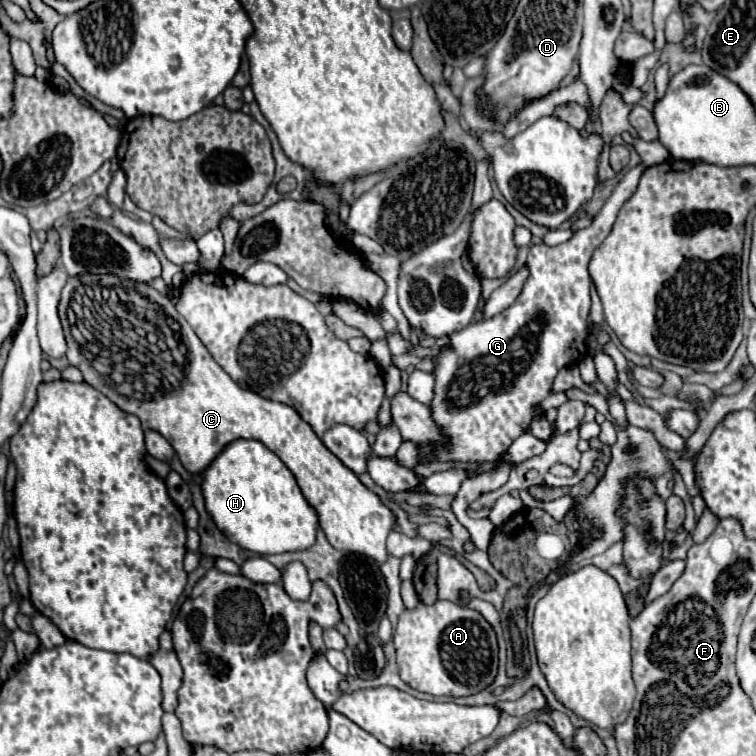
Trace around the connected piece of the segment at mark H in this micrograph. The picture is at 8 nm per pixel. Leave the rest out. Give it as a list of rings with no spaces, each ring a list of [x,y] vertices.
[[[235,440],[203,472],[205,506],[217,528],[235,544],[255,554],[307,550],[315,544],[319,516],[303,496],[291,470],[257,440]]]

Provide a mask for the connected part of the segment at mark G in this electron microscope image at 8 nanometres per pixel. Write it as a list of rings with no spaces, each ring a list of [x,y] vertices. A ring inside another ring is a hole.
[[[639,164],[635,168],[629,168],[623,180],[615,186],[611,198],[605,202],[605,206],[597,212],[593,224],[585,230],[577,230],[575,236],[559,246],[545,246],[537,244],[531,246],[527,266],[529,266],[529,278],[523,286],[523,292],[519,294],[517,302],[503,310],[501,314],[493,318],[485,318],[483,322],[471,322],[467,328],[459,330],[457,334],[451,334],[451,350],[443,352],[439,356],[439,364],[435,368],[435,398],[431,406],[433,420],[443,426],[443,432],[451,438],[451,446],[437,456],[431,454],[431,448],[419,450],[411,442],[403,442],[397,452],[397,462],[413,468],[421,460],[439,460],[439,462],[493,462],[501,452],[505,452],[511,442],[521,436],[525,430],[529,430],[529,422],[533,418],[533,406],[541,402],[545,396],[549,396],[553,378],[557,372],[565,366],[579,364],[589,354],[587,338],[587,316],[591,310],[591,278],[589,278],[589,260],[595,248],[607,238],[611,232],[611,226],[619,214],[619,208],[627,198],[635,194],[635,188],[639,186],[641,174],[645,166]]]

